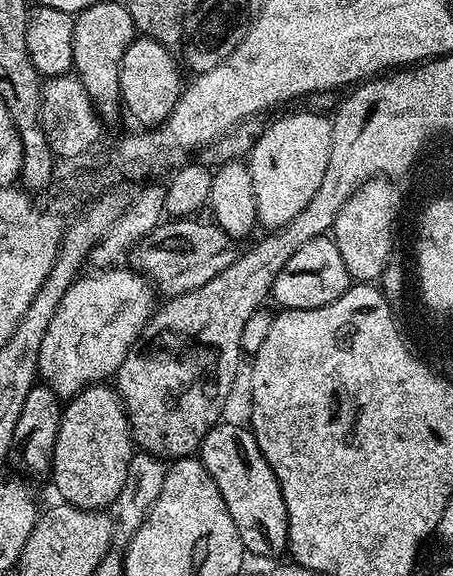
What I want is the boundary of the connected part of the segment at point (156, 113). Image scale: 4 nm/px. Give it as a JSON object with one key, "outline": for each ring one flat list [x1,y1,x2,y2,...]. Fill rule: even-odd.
{"outline":[[135,38,120,61,118,94,121,106,143,128,149,129,163,123,178,104,184,86,183,79,178,77,178,65,174,61,171,48,163,46,154,39]]}

